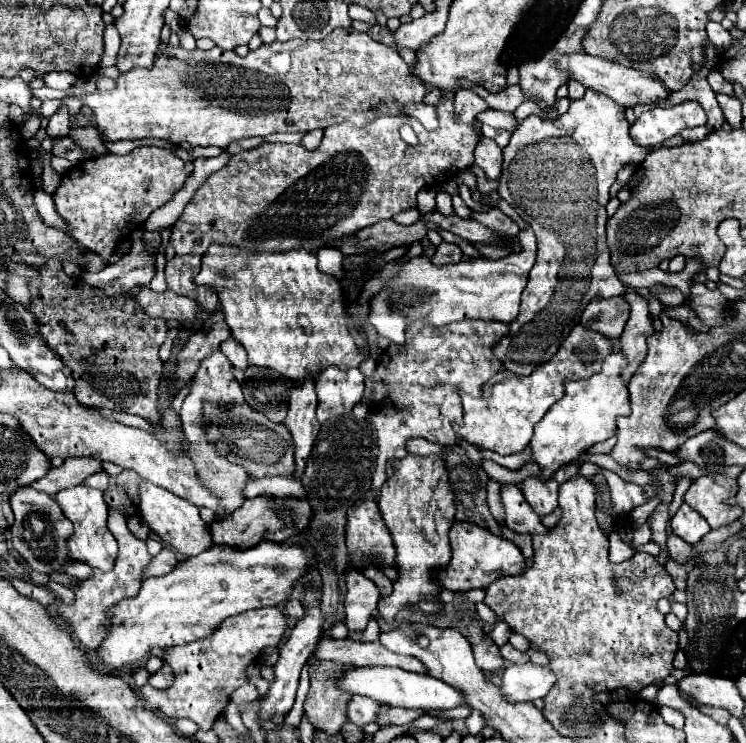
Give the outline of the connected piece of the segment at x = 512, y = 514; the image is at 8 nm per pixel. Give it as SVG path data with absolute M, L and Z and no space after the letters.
M514 483L502 485L500 487L500 497L502 497L504 511L506 511L504 523L506 523L508 529L512 529L516 533L530 533L530 535L538 535L538 533L548 531L542 525L540 517L526 503L518 485L514 485Z

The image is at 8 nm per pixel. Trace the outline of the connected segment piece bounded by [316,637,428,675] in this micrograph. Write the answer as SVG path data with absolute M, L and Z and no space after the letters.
M322 637L318 647L316 647L316 659L336 661L336 663L354 665L354 667L382 665L382 667L400 667L404 671L422 673L422 675L428 673L420 659L392 653L386 647L382 647L380 641L374 641L374 643L356 643L356 641L350 641L350 639L334 641L334 639Z

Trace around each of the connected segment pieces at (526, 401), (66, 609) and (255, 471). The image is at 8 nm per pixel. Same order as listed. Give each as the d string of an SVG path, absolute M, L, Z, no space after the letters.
M576 325L560 345L558 353L548 363L538 365L530 375L516 375L502 369L486 383L486 387L482 387L480 397L458 393L464 405L464 423L454 423L456 435L466 439L470 445L496 451L500 455L520 453L530 443L536 423L564 395L564 381L588 379L592 373L598 373L608 353L612 353L612 341L608 337Z
M110 509L110 513L108 513L108 529L112 531L112 535L118 541L118 557L114 561L114 567L110 571L92 569L92 577L78 579L76 583L72 583L70 589L74 591L74 601L72 603L60 601L60 607L58 607L60 619L68 623L68 629L74 633L74 637L86 649L96 649L96 645L100 645L100 641L104 639L102 629L106 625L106 609L110 605L122 601L124 597L132 597L140 589L146 567L152 561L152 555L146 549L146 541L142 541L130 533L130 529L126 527L126 519L116 509Z
M246 401L232 405L204 403L202 417L204 417L206 439L210 439L216 445L218 455L226 457L230 463L242 465L252 479L274 477L274 475L292 477L294 441L284 423L274 423L264 413L252 411L252 407L248 407Z

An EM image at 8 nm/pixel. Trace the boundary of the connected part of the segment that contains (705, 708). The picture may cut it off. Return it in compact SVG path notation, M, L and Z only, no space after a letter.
M700 705L698 707L702 713L706 713L706 715L710 715L714 721L718 721L718 723L722 723L722 725L726 725L728 723L728 717L730 717L730 713L726 711L726 709L722 709L722 707L712 707L712 705Z

